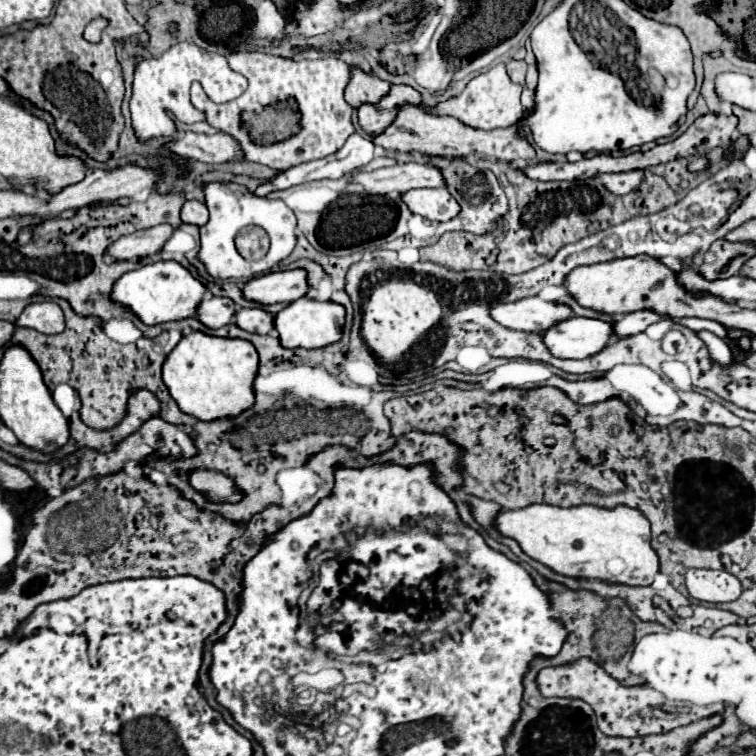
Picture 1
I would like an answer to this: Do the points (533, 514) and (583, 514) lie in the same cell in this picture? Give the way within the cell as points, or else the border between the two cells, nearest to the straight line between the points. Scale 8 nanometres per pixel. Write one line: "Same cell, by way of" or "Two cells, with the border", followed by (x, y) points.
Same cell, by way of (558, 516)

